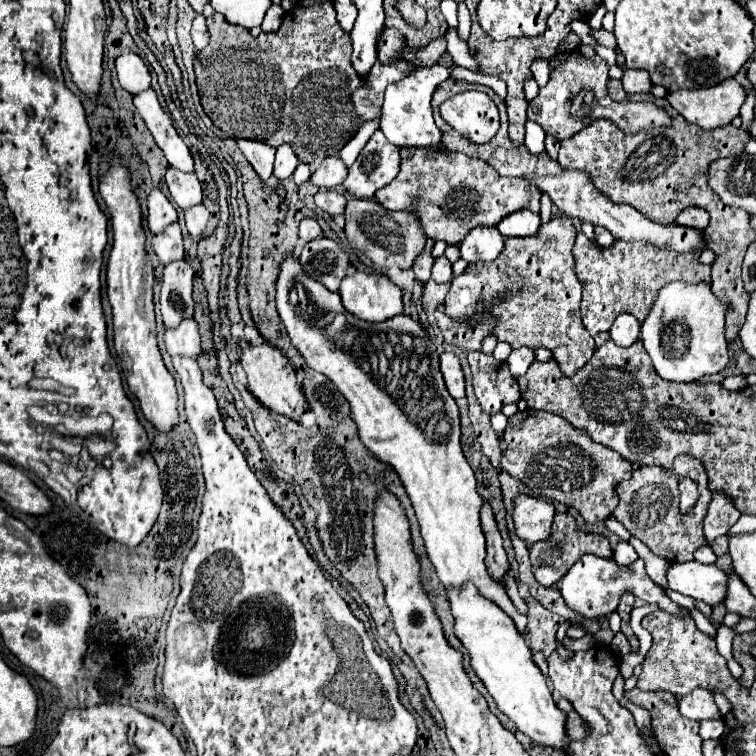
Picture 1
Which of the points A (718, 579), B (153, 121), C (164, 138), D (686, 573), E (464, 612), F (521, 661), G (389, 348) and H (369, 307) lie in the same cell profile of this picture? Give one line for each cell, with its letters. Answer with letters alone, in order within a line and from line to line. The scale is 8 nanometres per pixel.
A D
B C
E F
G
H

